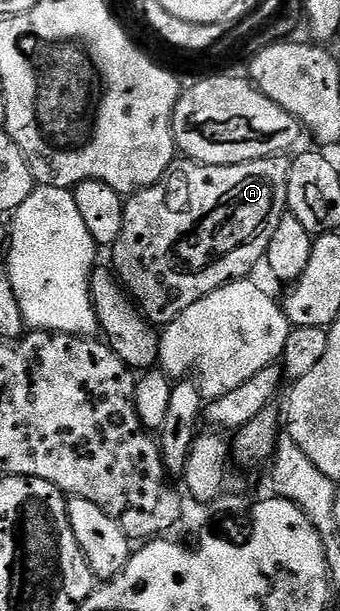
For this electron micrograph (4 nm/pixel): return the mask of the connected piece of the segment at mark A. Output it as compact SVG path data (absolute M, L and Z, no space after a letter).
M286 155L265 157L239 165L199 165L194 159L178 159L162 176L161 181L125 198L124 227L120 227L120 239L116 239L116 243L112 246L112 253L114 253L112 269L146 321L155 327L171 325L182 312L188 307L192 307L192 303L204 299L204 295L225 285L231 285L233 281L240 281L251 276L250 272L257 267L258 261L260 265L260 262L265 258L268 243L272 243L272 234L276 232L276 227L280 227L280 219L287 216L286 200L288 199L290 162L291 158Z

